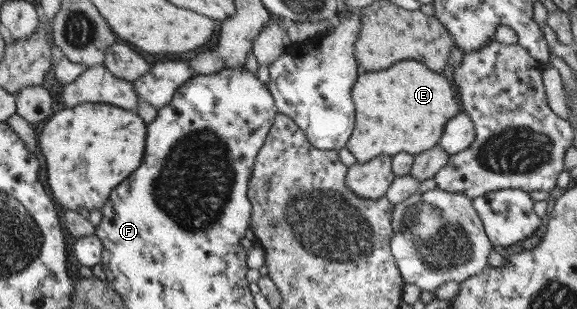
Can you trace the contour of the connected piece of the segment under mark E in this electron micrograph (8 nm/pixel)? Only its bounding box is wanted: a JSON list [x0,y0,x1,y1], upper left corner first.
[345,60,459,163]

